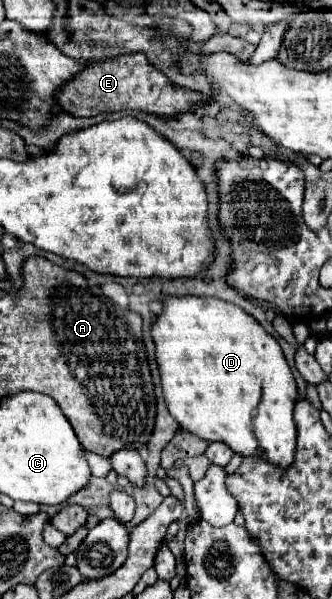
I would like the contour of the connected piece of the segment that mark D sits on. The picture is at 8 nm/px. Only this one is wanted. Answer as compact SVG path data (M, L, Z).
M171 295L165 297L163 313L151 325L151 337L165 405L181 429L209 443L223 441L241 455L265 455L271 463L281 467L293 463L297 439L293 405L297 401L297 385L279 343L251 315L217 297Z

